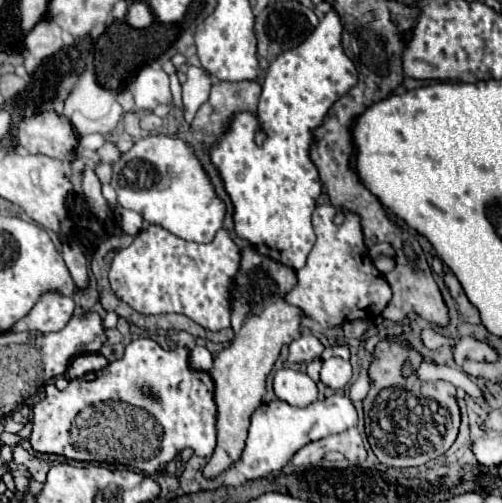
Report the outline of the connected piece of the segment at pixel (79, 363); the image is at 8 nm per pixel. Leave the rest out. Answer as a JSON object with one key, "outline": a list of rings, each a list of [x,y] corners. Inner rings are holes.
{"outline":[[[81,354],[79,358],[75,358],[67,370],[67,378],[79,378],[87,372],[95,372],[95,370],[101,370],[105,368],[109,362],[101,356],[101,354]]]}

